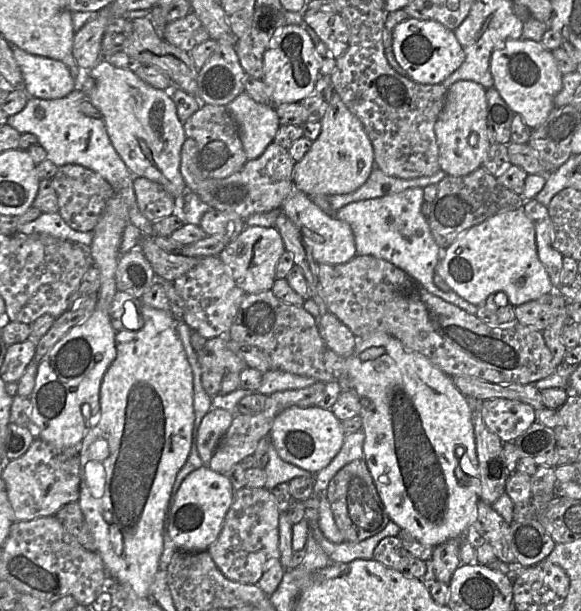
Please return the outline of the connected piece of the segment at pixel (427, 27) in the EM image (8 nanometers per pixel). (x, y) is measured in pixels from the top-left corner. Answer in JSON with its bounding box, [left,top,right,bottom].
[392,17,465,84]

